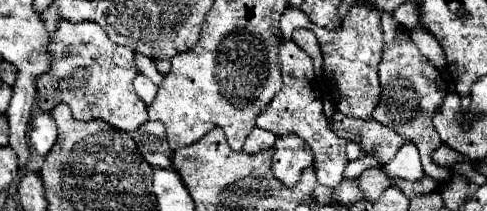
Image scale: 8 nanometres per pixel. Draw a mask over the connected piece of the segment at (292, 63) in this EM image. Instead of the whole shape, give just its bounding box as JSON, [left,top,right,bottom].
[257,39,349,189]

